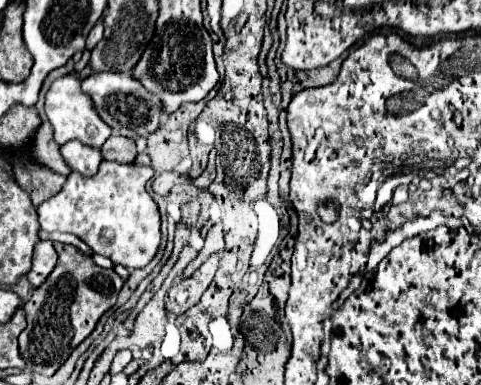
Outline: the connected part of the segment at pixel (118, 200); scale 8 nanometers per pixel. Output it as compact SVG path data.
M102 162L98 172L92 178L86 178L77 172L71 172L60 192L46 200L38 208L40 228L46 232L70 232L86 242L96 254L110 258L114 264L126 268L144 268L160 246L160 212L152 196L146 192L146 182L152 178L150 166Z

